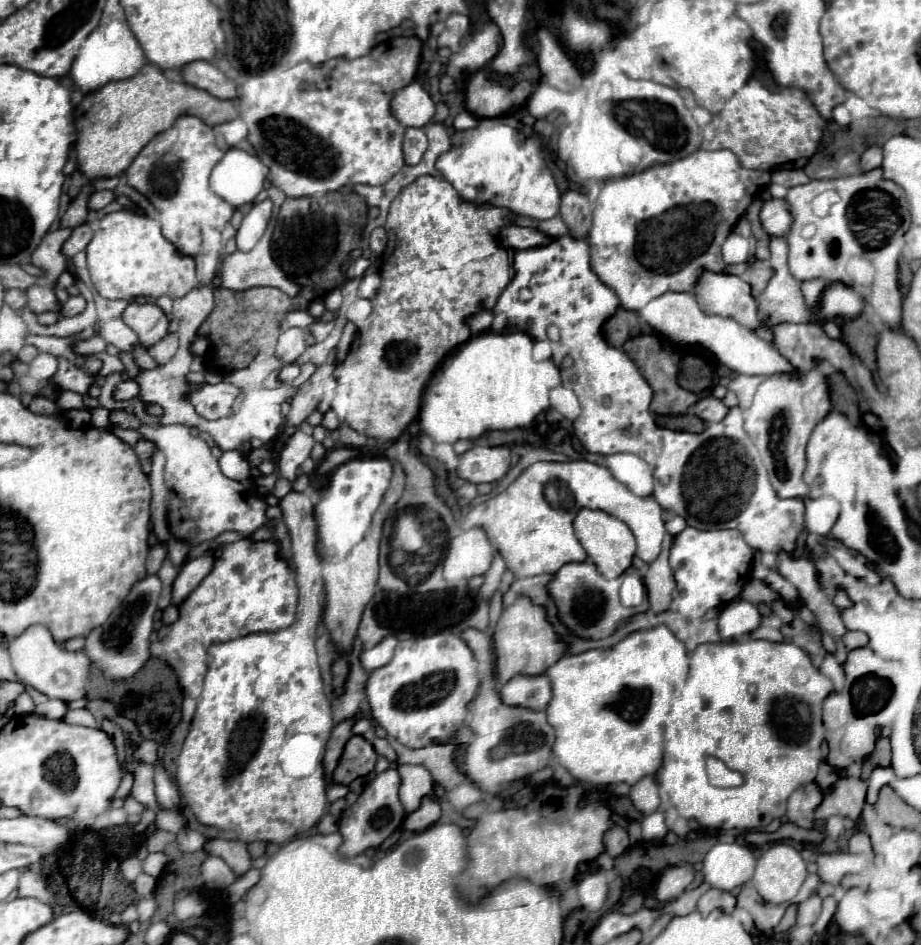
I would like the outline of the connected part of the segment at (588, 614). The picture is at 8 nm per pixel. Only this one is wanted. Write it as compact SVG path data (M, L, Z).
M571 563L563 565L557 573L553 573L551 581L547 583L547 593L555 601L557 617L567 627L567 631L581 639L605 639L613 635L621 621L631 619L637 613L647 611L647 603L641 607L623 607L619 601L619 579L605 579L593 563Z

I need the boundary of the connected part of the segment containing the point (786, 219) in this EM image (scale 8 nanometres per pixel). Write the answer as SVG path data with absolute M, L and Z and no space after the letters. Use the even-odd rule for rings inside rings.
M769 199L761 207L761 225L767 231L767 235L785 235L791 227L791 211L783 199Z

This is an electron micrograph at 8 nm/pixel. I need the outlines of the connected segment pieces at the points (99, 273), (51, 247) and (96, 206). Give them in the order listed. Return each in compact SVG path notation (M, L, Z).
M123 209L109 213L99 221L98 230L87 245L87 267L95 289L105 299L131 299L139 295L155 299L169 295L171 299L177 299L187 295L197 285L195 259L181 257L161 235L159 212L155 210L155 219L149 219L141 212L144 215L135 215Z
M43 239L31 255L31 265L41 267L49 281L55 281L67 269L67 259L61 253L63 243L65 239Z
M95 191L95 193L91 193L91 197L89 197L89 209L99 211L99 209L103 209L107 203L111 203L113 197L115 197L113 191Z

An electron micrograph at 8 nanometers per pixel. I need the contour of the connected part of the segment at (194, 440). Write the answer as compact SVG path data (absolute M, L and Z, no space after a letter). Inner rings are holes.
M141 425L139 433L155 443L156 451L163 451L167 465L163 465L163 481L169 491L165 501L165 515L171 533L189 545L211 541L225 531L237 531L249 535L264 525L262 511L267 507L265 499L247 499L238 491L233 479L227 479L217 469L217 459L211 455L209 445L195 435L187 433L185 425Z

